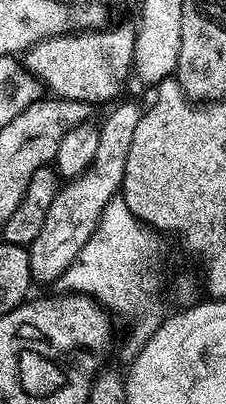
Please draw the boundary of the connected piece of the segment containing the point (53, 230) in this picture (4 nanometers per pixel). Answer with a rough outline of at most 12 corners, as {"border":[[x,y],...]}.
{"border":[[111,106],[88,170],[64,185],[30,244],[55,283],[123,189],[143,110]]}

